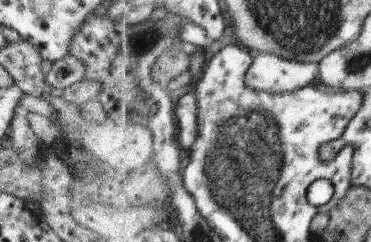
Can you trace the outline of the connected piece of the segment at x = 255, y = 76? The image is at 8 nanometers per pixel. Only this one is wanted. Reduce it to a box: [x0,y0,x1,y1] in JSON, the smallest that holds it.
[246,52,320,94]

